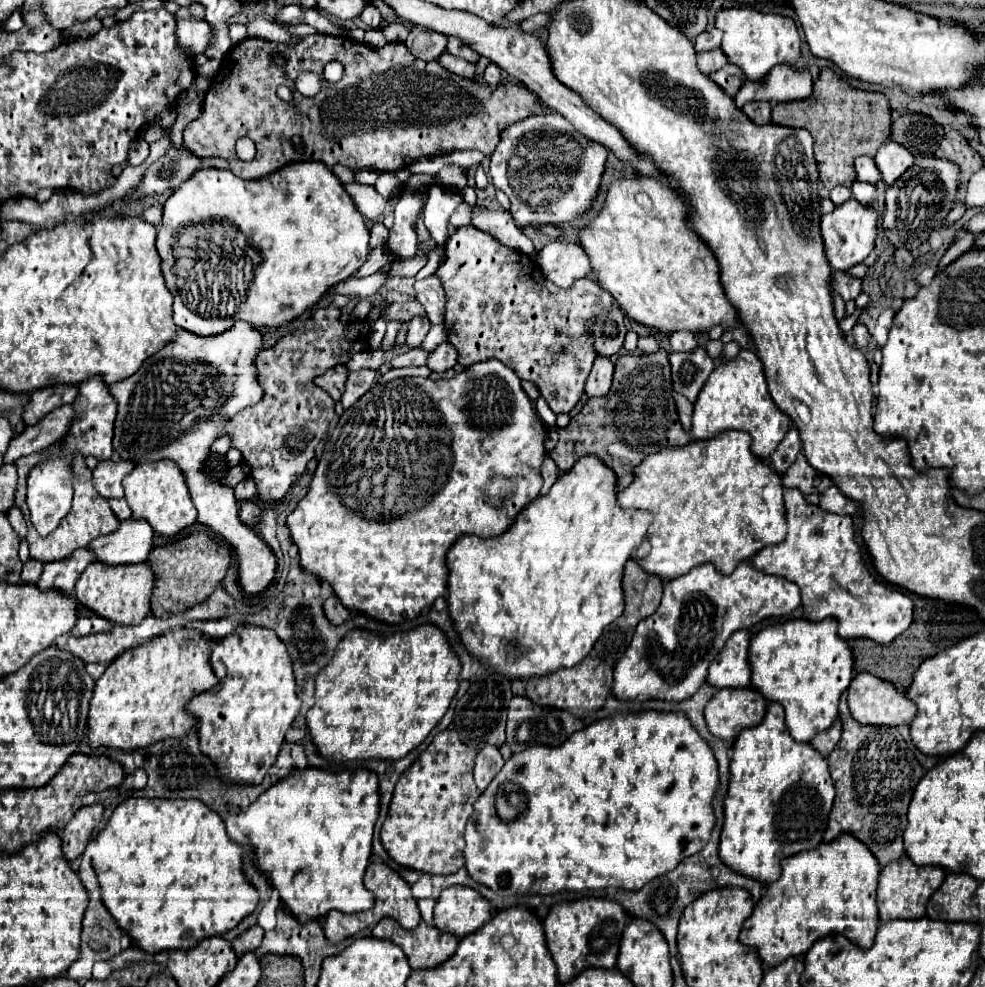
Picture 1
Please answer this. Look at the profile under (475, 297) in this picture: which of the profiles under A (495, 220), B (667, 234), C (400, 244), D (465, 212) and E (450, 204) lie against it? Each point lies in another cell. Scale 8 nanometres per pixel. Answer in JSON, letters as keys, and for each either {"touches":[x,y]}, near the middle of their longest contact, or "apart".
{"A":{"touches":[503,243]},"B":{"touches":[604,289]},"C":"apart","D":{"touches":[462,226]},"E":{"touches":[447,239]}}

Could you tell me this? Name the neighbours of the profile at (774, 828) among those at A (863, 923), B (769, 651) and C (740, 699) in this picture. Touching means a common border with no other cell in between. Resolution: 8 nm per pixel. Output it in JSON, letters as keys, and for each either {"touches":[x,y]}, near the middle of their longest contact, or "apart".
{"A":{"touches":[793,855]},"B":{"touches":[785,723]},"C":{"touches":[755,725]}}

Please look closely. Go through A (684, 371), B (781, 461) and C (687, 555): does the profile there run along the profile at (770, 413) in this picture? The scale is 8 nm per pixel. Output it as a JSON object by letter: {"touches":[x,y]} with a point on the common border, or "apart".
{"A":{"touches":[704,384]},"B":{"touches":[779,443]},"C":{"touches":[736,429]}}

